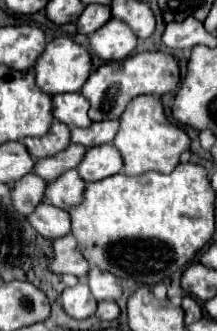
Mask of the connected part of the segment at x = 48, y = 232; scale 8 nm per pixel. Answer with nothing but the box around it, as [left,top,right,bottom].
[28,202,70,238]

